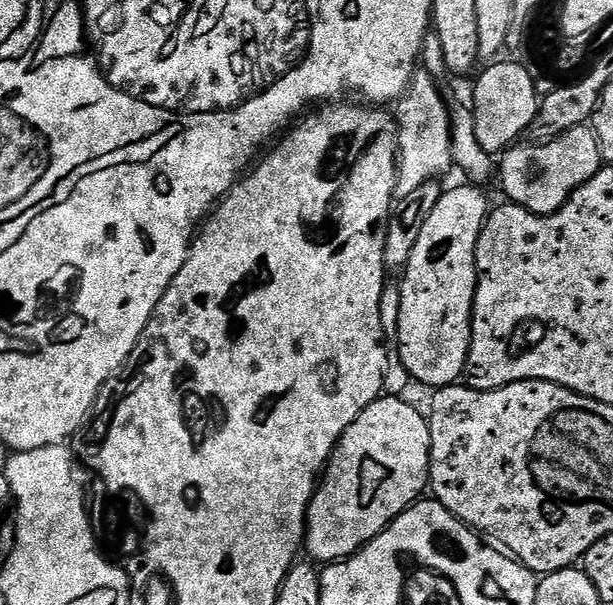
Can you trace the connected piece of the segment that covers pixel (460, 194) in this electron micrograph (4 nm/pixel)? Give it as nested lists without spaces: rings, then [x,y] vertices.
[[[466,186],[467,188],[453,188],[442,191],[439,202],[435,205],[435,210],[428,215],[427,222],[423,225],[423,230],[420,231],[419,240],[415,243],[415,248],[411,251],[410,260],[406,262],[403,275],[405,277],[399,280],[401,285],[401,304],[395,309],[395,316],[397,316],[397,344],[395,344],[395,351],[401,356],[403,366],[407,366],[410,377],[414,381],[417,380],[421,384],[426,384],[429,390],[436,390],[439,388],[448,388],[456,385],[458,381],[465,375],[465,363],[467,362],[467,354],[471,346],[471,334],[473,333],[473,299],[477,293],[477,243],[479,242],[479,234],[481,227],[485,225],[485,218],[491,211],[491,203],[484,196],[482,189],[477,186]]]

